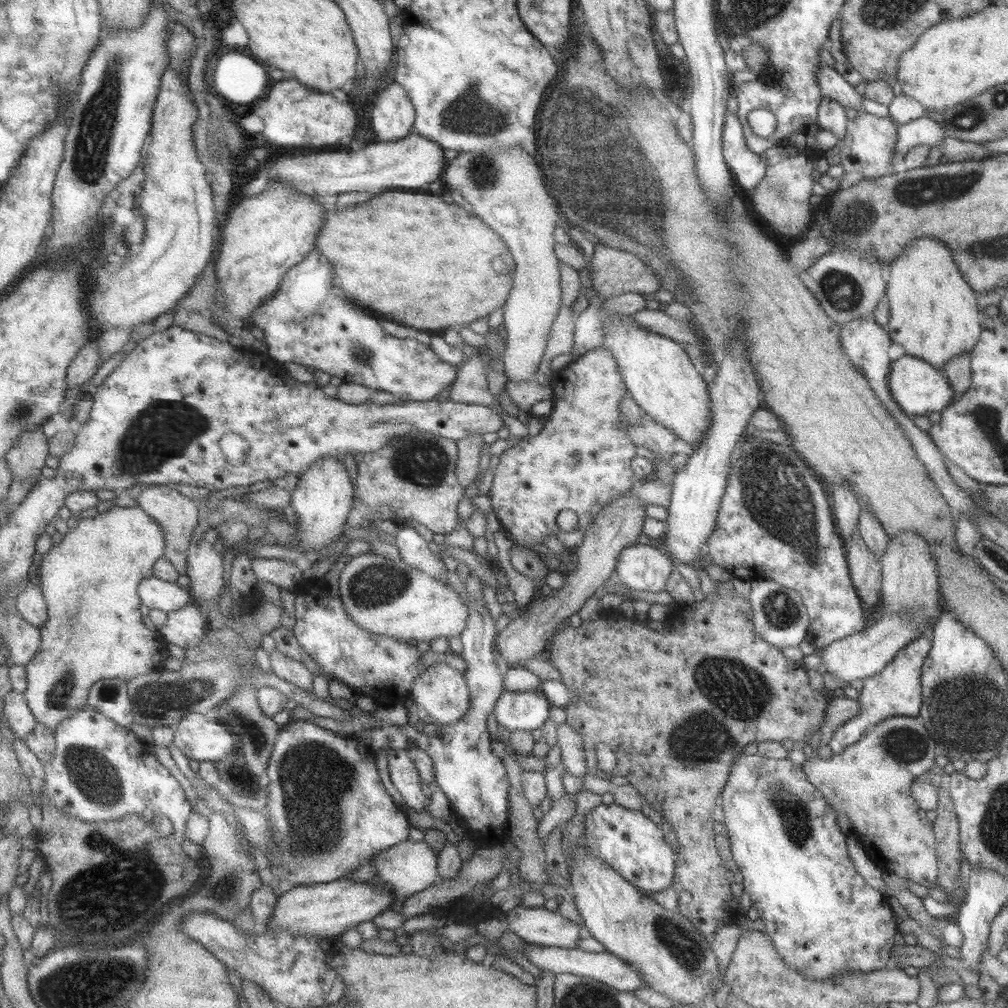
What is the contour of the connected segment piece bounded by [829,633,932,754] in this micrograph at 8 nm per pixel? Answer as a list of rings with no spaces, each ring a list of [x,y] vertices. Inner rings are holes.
[[[931,633],[915,638],[896,653],[893,660],[881,670],[878,676],[864,681],[864,688],[857,698],[860,703],[858,714],[850,717],[841,725],[833,725],[829,746],[834,754],[840,754],[845,748],[859,741],[865,730],[882,720],[892,716],[915,717],[920,714],[923,701],[920,679],[922,679],[922,667],[925,658],[932,648],[931,639]]]

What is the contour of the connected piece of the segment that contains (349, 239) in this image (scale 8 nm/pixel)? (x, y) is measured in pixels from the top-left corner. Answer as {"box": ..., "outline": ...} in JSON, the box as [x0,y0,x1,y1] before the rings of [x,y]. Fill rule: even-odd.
{"box":[318,191,518,330],"outline":[[[388,191],[376,195],[371,202],[358,205],[354,210],[336,210],[328,214],[328,224],[322,230],[322,236],[318,239],[318,250],[322,250],[334,264],[336,264],[336,272],[338,272],[338,286],[342,286],[348,294],[352,294],[360,304],[370,306],[376,312],[382,314],[390,314],[386,318],[390,320],[398,320],[402,324],[408,324],[419,328],[420,330],[449,330],[450,328],[468,327],[472,322],[490,316],[492,312],[504,309],[512,296],[516,284],[516,273],[518,270],[518,261],[510,248],[506,239],[494,230],[484,220],[480,220],[478,216],[474,216],[472,212],[468,212],[464,208],[459,199],[449,201],[434,196],[434,194],[426,194],[426,191]]]}

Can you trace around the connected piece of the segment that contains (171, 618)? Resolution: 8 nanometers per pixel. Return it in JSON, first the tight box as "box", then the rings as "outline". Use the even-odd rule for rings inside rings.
{"box":[160,602,207,650],"outline":[[[196,602],[169,613],[167,623],[160,630],[169,643],[186,650],[200,646],[207,636],[207,631],[206,618]]]}

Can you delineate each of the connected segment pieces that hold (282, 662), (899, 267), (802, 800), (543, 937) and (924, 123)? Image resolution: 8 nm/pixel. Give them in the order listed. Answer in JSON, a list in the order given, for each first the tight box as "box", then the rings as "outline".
[{"box":[271,649,315,690],"outline":[[[277,649],[271,653],[276,674],[280,679],[304,690],[314,690],[315,674],[310,667]]]},{"box":[886,238,984,370],"outline":[[[922,238],[916,244],[904,247],[904,252],[888,266],[890,279],[887,282],[886,298],[889,301],[890,318],[886,331],[893,340],[892,344],[904,347],[906,355],[921,358],[934,368],[943,370],[944,365],[955,356],[970,352],[981,337],[984,314],[978,309],[977,293],[970,288],[965,278],[960,276],[952,254],[946,246],[936,240]]]},{"box":[719,752,900,980],"outline":[[[740,752],[733,760],[732,768],[726,786],[723,786],[719,802],[723,806],[724,821],[721,829],[726,831],[731,842],[731,851],[735,860],[736,870],[744,876],[744,892],[748,893],[754,907],[766,926],[765,934],[774,942],[774,950],[787,965],[803,974],[806,978],[820,980],[835,977],[840,973],[869,973],[873,970],[884,969],[891,960],[891,949],[895,946],[896,934],[900,933],[897,915],[889,904],[888,896],[869,886],[856,871],[854,863],[849,857],[845,834],[840,831],[836,823],[837,814],[826,802],[824,795],[808,780],[801,764],[793,763],[790,759],[774,760],[758,753],[745,755]]]},{"box":[507,904,584,948],"outline":[[[520,904],[507,914],[509,928],[528,943],[560,948],[578,948],[584,938],[576,922],[546,907],[532,908]]]},{"box":[893,114,945,164],"outline":[[[928,114],[912,122],[899,125],[898,142],[896,143],[893,164],[902,161],[915,146],[926,144],[929,147],[938,147],[945,137],[945,128],[942,124],[931,119]]]}]

